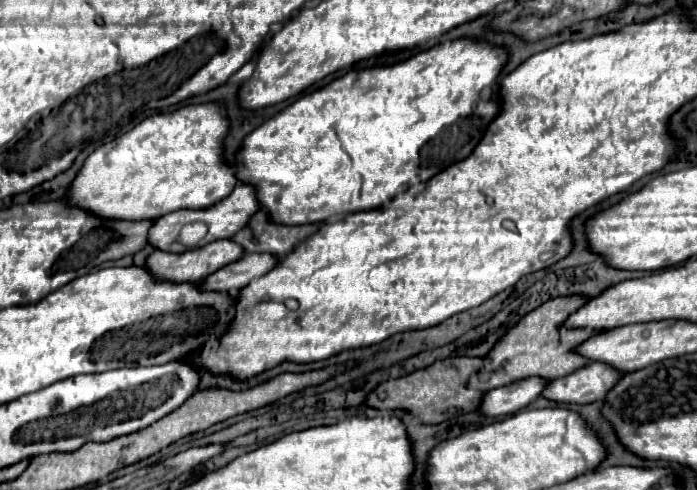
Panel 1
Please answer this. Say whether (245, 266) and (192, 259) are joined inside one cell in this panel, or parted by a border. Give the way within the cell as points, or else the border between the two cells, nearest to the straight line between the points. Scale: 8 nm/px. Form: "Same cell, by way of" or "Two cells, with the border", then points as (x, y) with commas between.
Two cells, with the border (199, 283), (209, 274), (213, 274), (213, 272), (217, 272), (223, 266), (235, 262), (244, 254)

